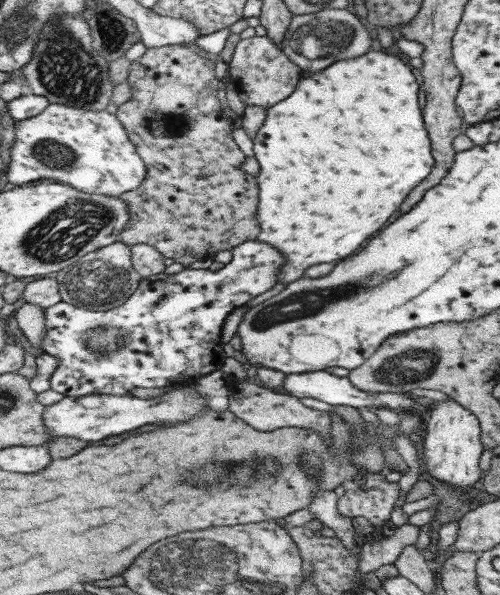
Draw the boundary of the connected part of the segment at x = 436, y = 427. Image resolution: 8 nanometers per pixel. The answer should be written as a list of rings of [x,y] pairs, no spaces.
[[[450,398],[444,402],[432,402],[431,405],[430,418],[426,424],[426,436],[422,442],[424,470],[434,480],[438,480],[446,486],[452,486],[458,492],[466,492],[468,488],[476,487],[482,476],[479,467],[482,448],[479,442],[478,420]]]

